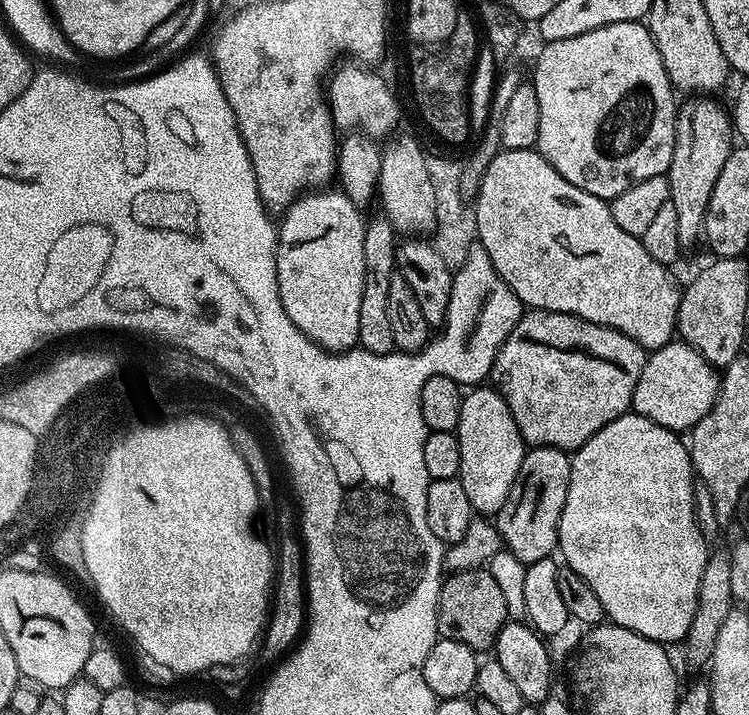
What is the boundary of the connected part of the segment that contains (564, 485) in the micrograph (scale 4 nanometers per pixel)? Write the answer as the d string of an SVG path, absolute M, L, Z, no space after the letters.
M529 447L522 458L522 466L518 466L518 478L514 478L506 502L495 513L494 523L504 540L504 548L525 566L549 559L557 551L571 469L572 462L565 449Z

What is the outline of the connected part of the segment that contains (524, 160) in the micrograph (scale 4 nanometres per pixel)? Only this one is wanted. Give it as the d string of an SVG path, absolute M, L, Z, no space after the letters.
M505 148L486 166L486 174L482 174L482 182L478 194L474 197L474 211L477 220L476 239L490 254L490 262L494 262L494 270L518 294L518 298L532 310L541 312L565 312L571 316L582 318L586 322L594 322L598 326L606 326L626 334L626 338L634 338L634 342L641 344L646 350L655 350L672 343L677 335L676 319L678 318L678 306L680 305L681 285L676 285L676 280L671 276L669 265L654 262L646 251L643 239L634 234L626 234L626 230L618 227L618 222L614 222L614 214L611 207L605 201L600 200L594 194L586 194L586 190L578 190L578 186L570 186L550 162L540 155L539 151L527 148L526 150L510 150Z

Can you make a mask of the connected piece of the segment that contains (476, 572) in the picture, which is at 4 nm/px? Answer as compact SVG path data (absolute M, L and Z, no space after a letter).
M487 567L451 573L440 585L438 598L438 633L445 640L462 642L474 650L491 649L500 627L509 619L502 589L489 574Z

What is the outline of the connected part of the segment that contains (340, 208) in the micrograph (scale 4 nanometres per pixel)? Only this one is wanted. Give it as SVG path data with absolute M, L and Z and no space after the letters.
M308 190L297 195L290 207L284 209L282 219L278 224L278 235L276 238L276 277L278 278L278 294L282 300L282 310L290 314L290 322L306 334L320 348L325 348L328 352L346 352L350 348L357 347L358 344L358 310L362 306L362 278L366 278L366 262L362 262L362 238L364 237L365 217L360 217L361 209L342 191L324 192L328 190Z

